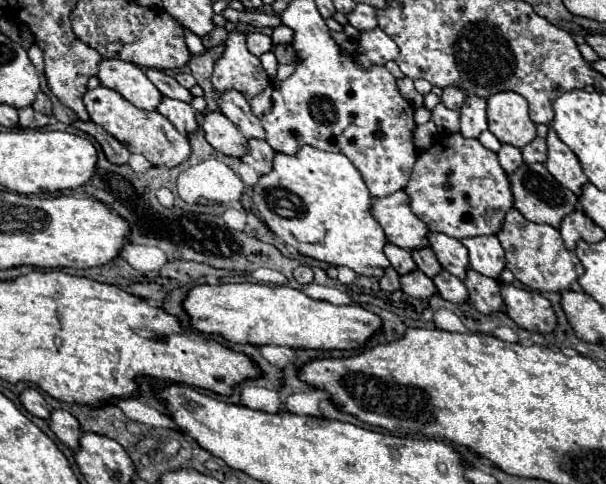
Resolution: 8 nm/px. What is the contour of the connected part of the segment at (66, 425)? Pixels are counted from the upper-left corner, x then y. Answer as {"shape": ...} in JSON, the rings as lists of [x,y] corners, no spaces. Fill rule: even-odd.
{"shape":[[[52,410],[48,422],[50,422],[50,430],[58,436],[60,442],[68,444],[68,448],[72,448],[72,450],[78,448],[78,438],[80,438],[82,430],[80,430],[80,424],[76,422],[76,418],[70,412]]]}

